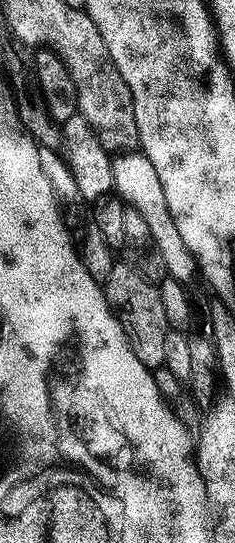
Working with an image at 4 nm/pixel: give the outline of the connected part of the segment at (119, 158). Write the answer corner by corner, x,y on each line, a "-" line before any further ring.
119,152
111,163
113,168
113,190
123,199
130,209
141,212
141,220
149,227
149,236
161,260
165,260
168,275
180,280
187,280
196,273
195,255
185,248
185,240
181,240
181,232
177,232
177,224
173,224
173,216
169,216
169,204
165,204
165,188
161,188
161,180
157,176
157,168
141,152

